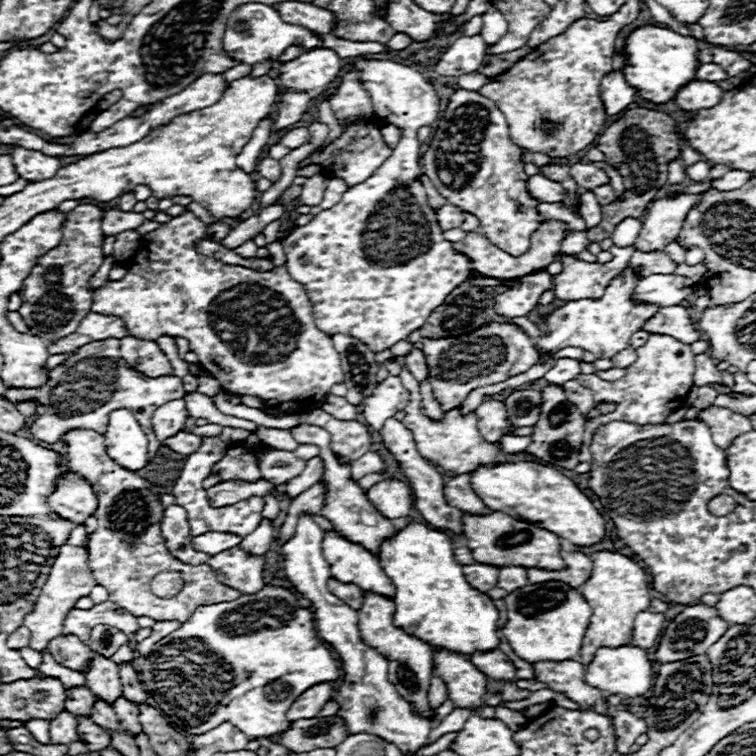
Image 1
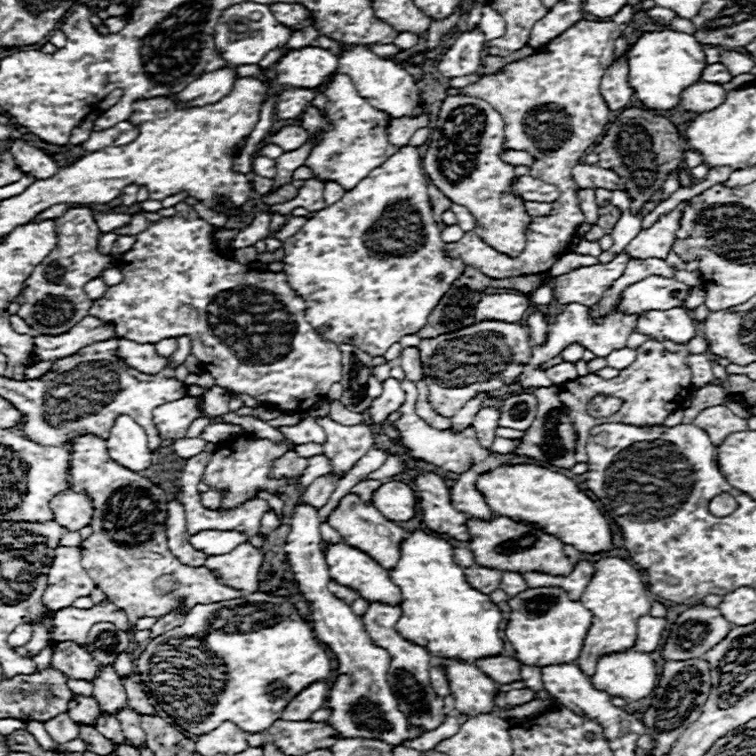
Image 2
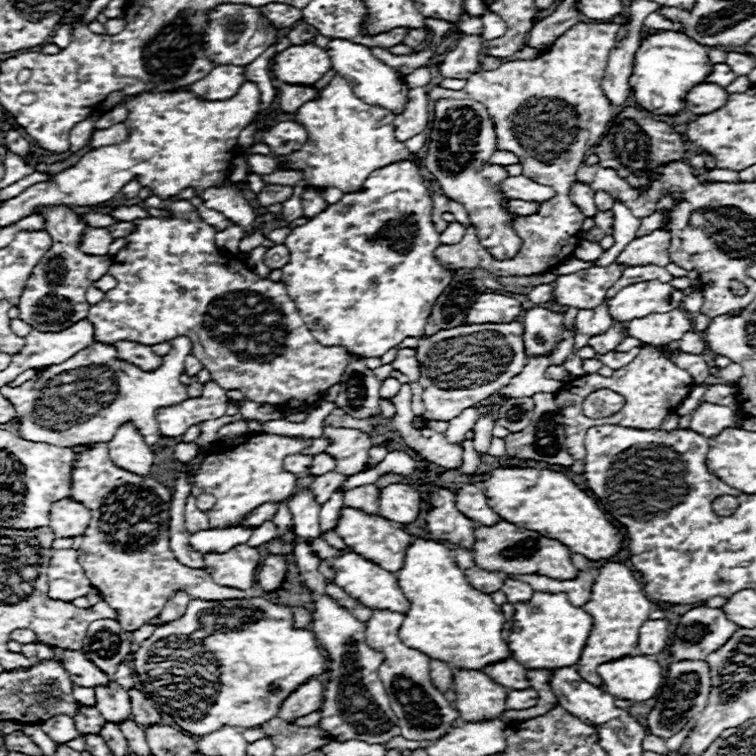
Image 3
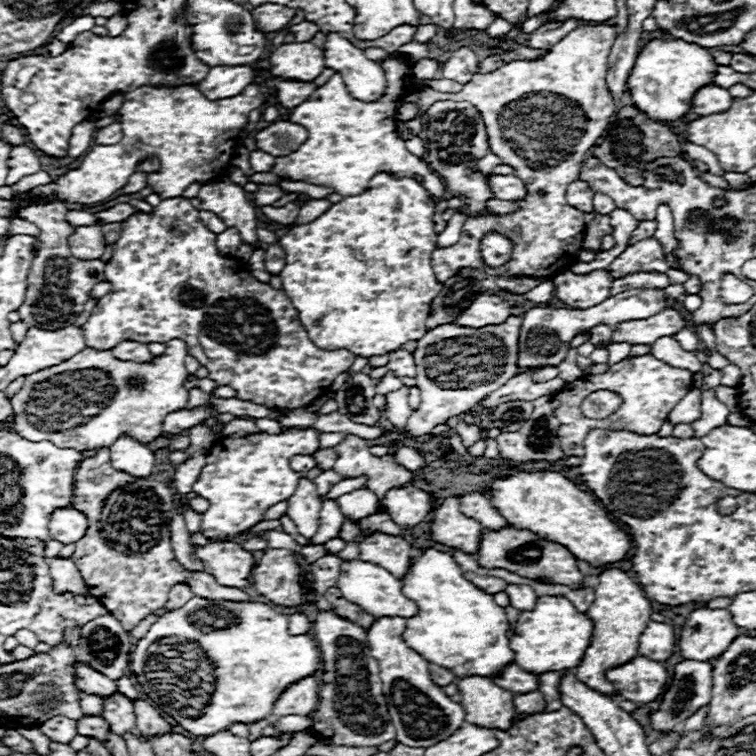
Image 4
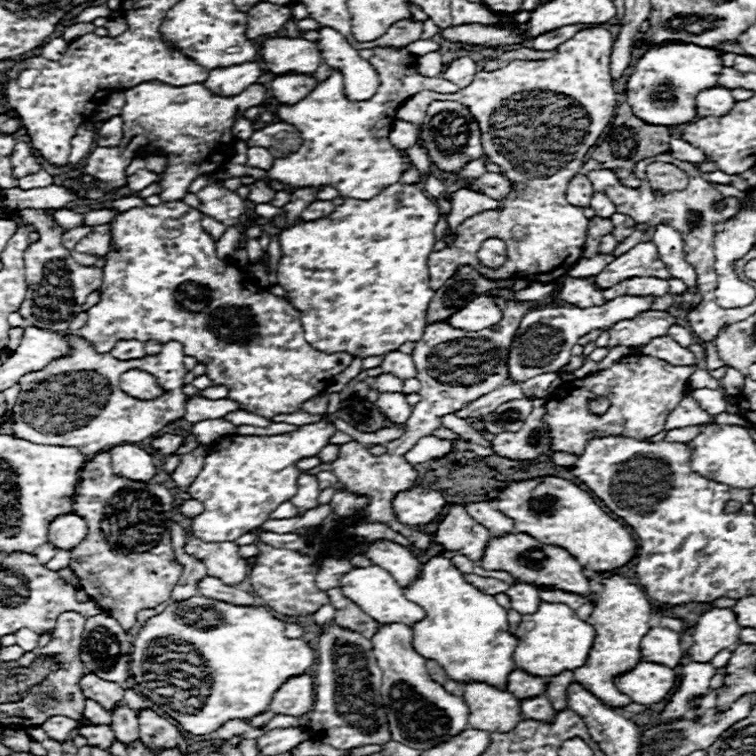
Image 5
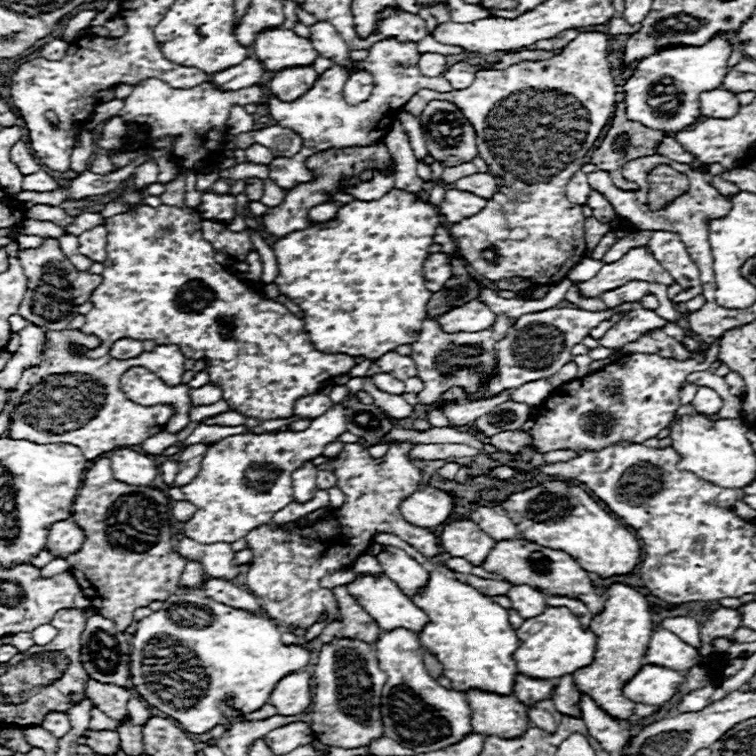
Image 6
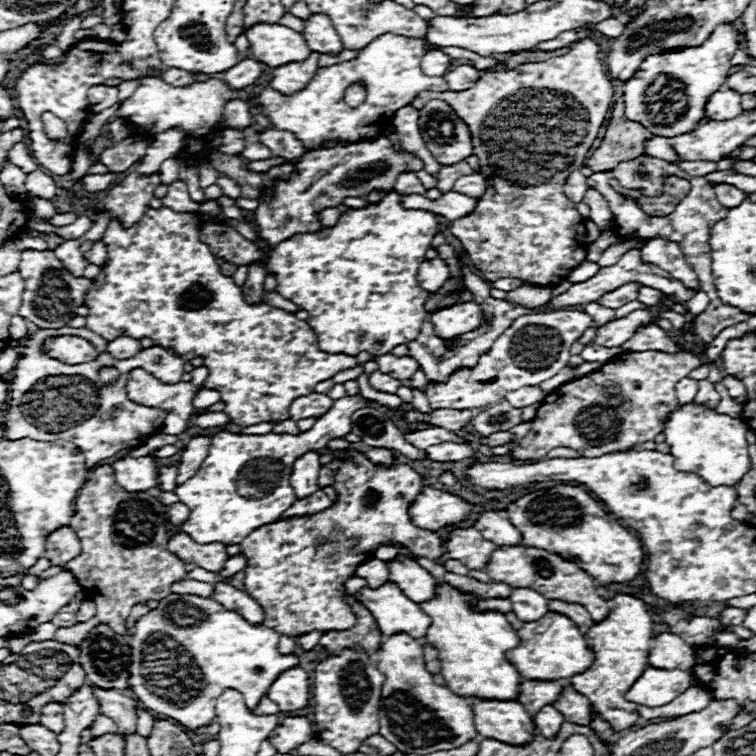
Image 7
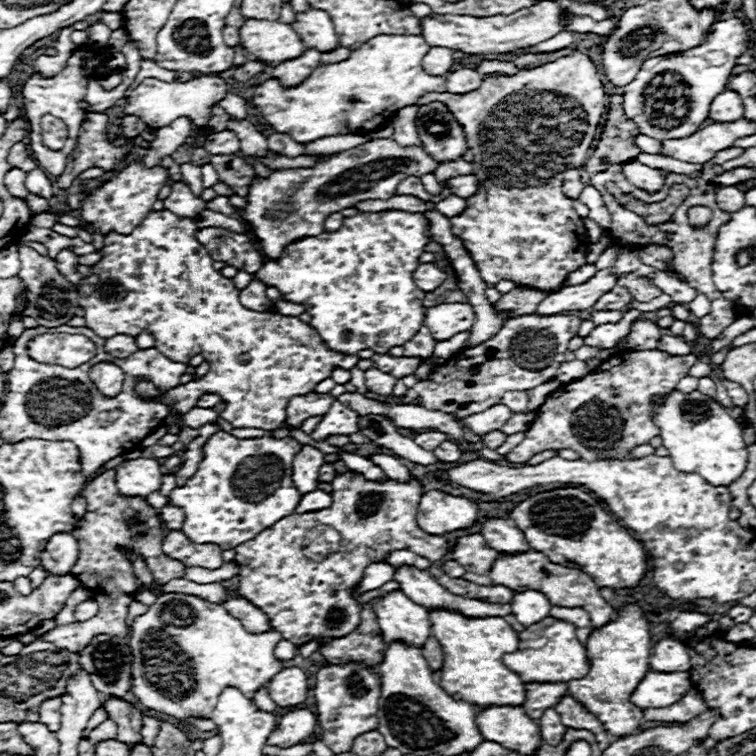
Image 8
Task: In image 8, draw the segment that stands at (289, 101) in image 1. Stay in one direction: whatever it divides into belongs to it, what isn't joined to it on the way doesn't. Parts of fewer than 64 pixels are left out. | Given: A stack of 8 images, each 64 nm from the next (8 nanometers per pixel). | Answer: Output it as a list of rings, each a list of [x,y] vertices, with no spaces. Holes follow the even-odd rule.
[[[308,48],[300,58],[286,60],[272,68],[272,76],[282,82],[282,86],[296,86],[298,82],[304,82],[312,72],[314,66],[320,64],[320,54],[316,48]]]

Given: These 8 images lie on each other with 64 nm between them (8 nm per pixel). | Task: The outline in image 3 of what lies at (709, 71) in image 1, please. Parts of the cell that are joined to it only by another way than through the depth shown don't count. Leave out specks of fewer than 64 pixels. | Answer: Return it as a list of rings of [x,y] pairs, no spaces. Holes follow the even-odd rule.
[[[714,64],[712,72],[706,76],[706,82],[718,82],[718,86],[726,88],[734,78],[736,74],[726,64]]]

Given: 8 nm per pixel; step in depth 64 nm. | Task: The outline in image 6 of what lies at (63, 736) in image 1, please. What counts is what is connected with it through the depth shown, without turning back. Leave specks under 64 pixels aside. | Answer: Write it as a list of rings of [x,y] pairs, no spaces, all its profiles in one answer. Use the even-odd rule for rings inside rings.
[[[50,712],[50,714],[46,714],[42,728],[50,730],[50,734],[54,734],[56,738],[62,738],[62,734],[66,734],[70,730],[70,720],[64,712]]]

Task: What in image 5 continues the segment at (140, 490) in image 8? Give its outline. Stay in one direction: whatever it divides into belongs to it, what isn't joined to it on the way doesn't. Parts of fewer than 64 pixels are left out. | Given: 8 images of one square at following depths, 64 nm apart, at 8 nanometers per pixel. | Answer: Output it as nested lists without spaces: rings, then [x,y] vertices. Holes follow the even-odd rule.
[[[120,444],[110,450],[112,468],[116,474],[126,476],[130,480],[148,482],[156,474],[156,466],[152,462],[152,454],[148,454],[138,444]]]

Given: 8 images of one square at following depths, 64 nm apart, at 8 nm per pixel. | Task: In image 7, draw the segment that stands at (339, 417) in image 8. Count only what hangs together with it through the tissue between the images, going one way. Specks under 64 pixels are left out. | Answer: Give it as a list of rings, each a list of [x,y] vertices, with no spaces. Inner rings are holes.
[[[360,394],[336,400],[334,406],[316,418],[316,424],[300,434],[216,434],[208,448],[208,456],[200,470],[186,484],[176,486],[180,502],[190,506],[190,516],[182,530],[198,544],[222,542],[240,544],[250,532],[264,524],[272,524],[278,516],[296,502],[296,494],[290,486],[290,474],[296,458],[308,450],[322,454],[326,444],[334,438],[342,438],[352,432],[352,414],[370,401]]]

